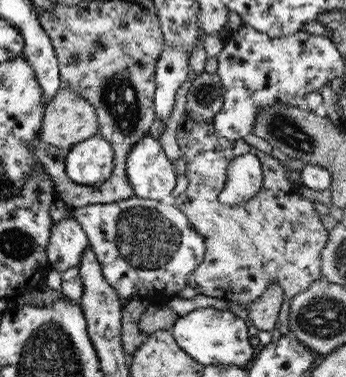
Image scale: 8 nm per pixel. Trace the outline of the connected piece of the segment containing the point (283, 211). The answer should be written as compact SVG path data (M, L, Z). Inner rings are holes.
M186 112L184 122L178 127L175 136L182 156L186 158L186 176L189 183L187 190L175 199L174 205L192 222L192 226L198 230L206 243L204 259L190 275L187 285L196 289L198 294L246 305L254 303L254 300L260 297L272 283L278 283L284 291L284 302L275 328L283 335L288 335L290 301L294 295L306 291L314 281L322 278L321 253L328 242L329 232L322 225L321 214L314 208L313 201L300 194L300 183L288 179L280 160L258 150L244 140L228 141L224 137L218 137L216 129L212 127L210 121L196 123ZM244 154L254 154L260 160L264 176L262 189L244 205L234 205L234 207L222 205L218 196L226 186L228 166L234 158Z

